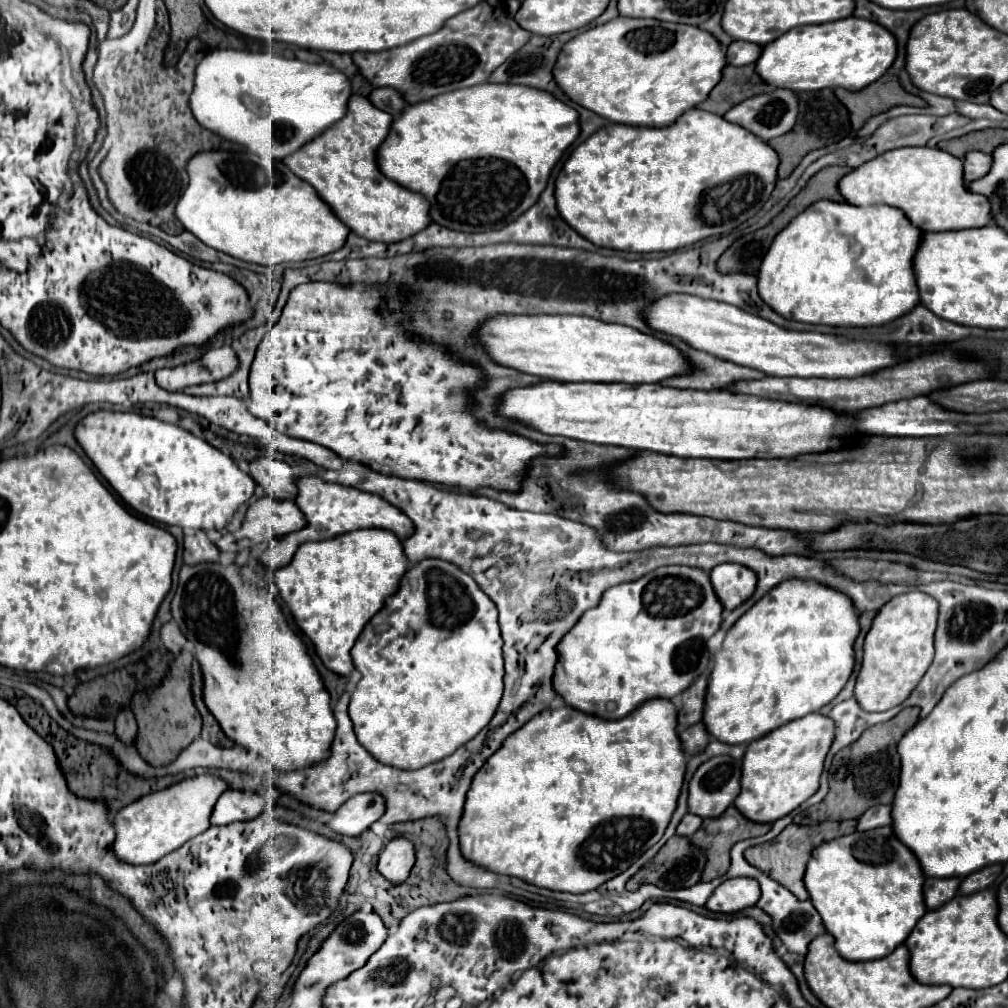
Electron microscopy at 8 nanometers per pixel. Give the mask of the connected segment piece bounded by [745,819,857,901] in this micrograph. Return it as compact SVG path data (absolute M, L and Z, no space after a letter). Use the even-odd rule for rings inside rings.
M843 819L843 821L823 821L823 823L813 823L813 825L795 825L791 823L789 829L785 829L779 837L775 837L773 841L749 847L745 851L745 857L751 865L763 869L765 873L771 873L771 877L775 877L775 881L781 881L781 885L787 885L787 889L791 889L791 893L795 897L799 897L801 901L809 899L809 893L803 885L803 875L805 875L805 865L811 857L811 851L825 843L831 841L835 837L847 835L851 831L857 829L857 819Z

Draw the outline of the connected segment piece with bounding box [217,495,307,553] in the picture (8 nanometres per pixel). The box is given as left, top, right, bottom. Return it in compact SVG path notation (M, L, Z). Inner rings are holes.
M265 495L249 505L241 529L229 533L227 545L221 535L217 547L221 551L237 553L241 547L253 547L263 541L271 541L273 537L287 535L291 531L303 529L305 525L305 517L293 501L283 501ZM231 539L235 541L235 545L231 545Z

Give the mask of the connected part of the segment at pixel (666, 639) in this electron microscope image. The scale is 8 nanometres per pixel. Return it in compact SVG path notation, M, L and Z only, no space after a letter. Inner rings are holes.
M667 565L667 567L659 567L659 569L643 575L637 581L615 585L615 587L611 587L603 593L603 599L597 607L583 613L583 617L571 629L571 633L567 633L567 637L563 637L563 643L559 643L559 661L557 661L557 667L555 667L555 691L565 699L567 705L571 705L575 709L581 709L583 713L597 715L601 719L621 719L627 713L631 713L635 709L635 705L641 705L641 703L645 703L647 699L653 699L653 697L673 699L679 693L683 693L695 681L695 677L699 677L707 669L709 651L707 651L705 643L707 643L709 637L713 637L719 631L721 623L723 623L723 605L719 603L719 597L715 595L715 591L711 587L709 573L705 569L687 567L687 565Z

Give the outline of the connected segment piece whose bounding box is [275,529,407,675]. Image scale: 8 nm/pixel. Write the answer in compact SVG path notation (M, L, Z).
M359 529L331 541L303 543L291 563L275 573L281 599L291 609L299 629L313 641L323 665L337 675L351 675L351 647L363 625L395 593L399 577L407 571L403 543L385 529Z

